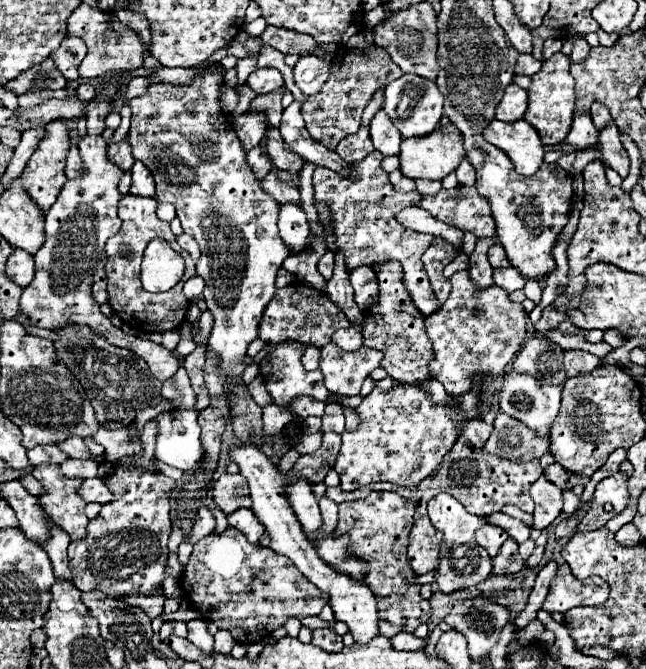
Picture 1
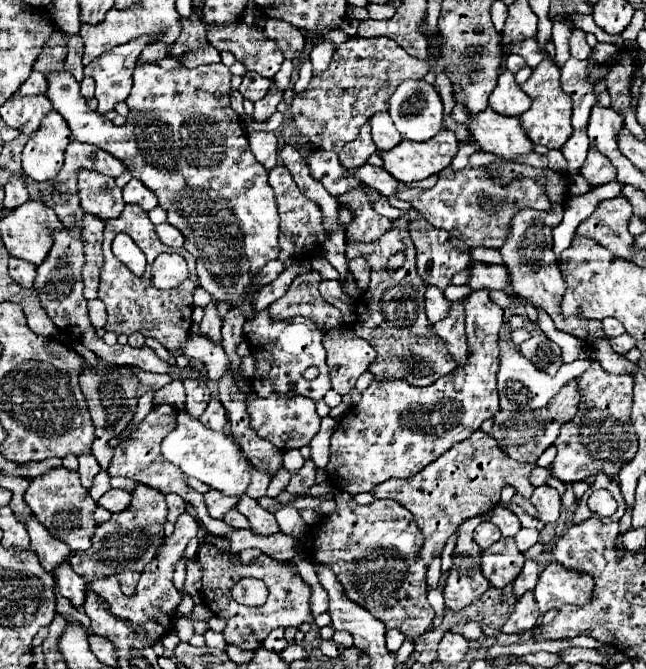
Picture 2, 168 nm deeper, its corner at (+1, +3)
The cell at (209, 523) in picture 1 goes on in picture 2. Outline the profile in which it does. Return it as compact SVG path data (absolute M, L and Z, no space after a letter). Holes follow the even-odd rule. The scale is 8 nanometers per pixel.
M185 512L179 516L179 520L175 522L175 530L171 534L171 538L165 538L161 548L157 550L157 556L141 570L141 578L139 578L139 584L137 584L137 592L135 596L127 598L121 588L119 588L119 580L109 576L109 578L101 578L101 580L93 580L87 584L87 590L101 596L107 604L109 604L109 610L119 616L119 618L125 618L129 620L131 624L137 624L141 626L145 632L147 632L147 642L149 646L153 646L157 640L161 640L165 634L173 632L173 620L177 616L175 608L179 606L179 602L183 600L183 594L173 586L173 566L177 564L177 560L183 556L185 548L187 548L187 542L191 538L197 536L197 520Z

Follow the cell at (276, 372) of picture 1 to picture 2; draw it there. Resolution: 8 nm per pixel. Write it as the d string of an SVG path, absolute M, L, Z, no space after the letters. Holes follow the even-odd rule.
M267 309L257 312L252 320L251 331L247 338L251 343L251 356L255 358L255 374L251 376L251 388L259 396L269 396L273 392L283 392L291 396L307 396L311 400L321 400L325 392L331 388L329 368L325 364L325 348L323 348L323 332L308 318L297 316L291 320L273 320ZM309 366L319 368L319 376L315 380L305 380L301 372Z

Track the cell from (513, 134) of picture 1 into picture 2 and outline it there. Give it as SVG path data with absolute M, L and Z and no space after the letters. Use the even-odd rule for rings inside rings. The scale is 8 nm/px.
M491 106L475 114L475 118L467 122L467 128L471 132L473 142L483 152L491 152L503 158L515 158L515 156L529 154L533 148L531 140L525 138L521 120L515 116L509 118L497 114Z

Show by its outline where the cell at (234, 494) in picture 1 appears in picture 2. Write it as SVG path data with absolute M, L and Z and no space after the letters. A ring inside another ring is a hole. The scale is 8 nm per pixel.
M209 490L205 494L205 506L207 506L207 512L211 518L217 518L221 520L225 516L225 512L229 512L229 508L235 508L239 500L233 500L233 496L221 496L219 492L213 492Z

